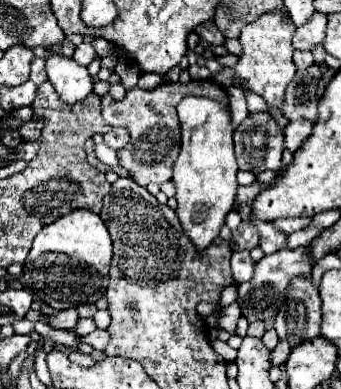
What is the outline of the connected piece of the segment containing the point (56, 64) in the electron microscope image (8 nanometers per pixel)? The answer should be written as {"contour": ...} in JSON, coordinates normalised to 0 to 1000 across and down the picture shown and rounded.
{"contour":[[[147,141],[135,147],[135,188],[176,254],[194,265],[240,260],[276,224],[258,177],[223,162],[211,147]]]}

